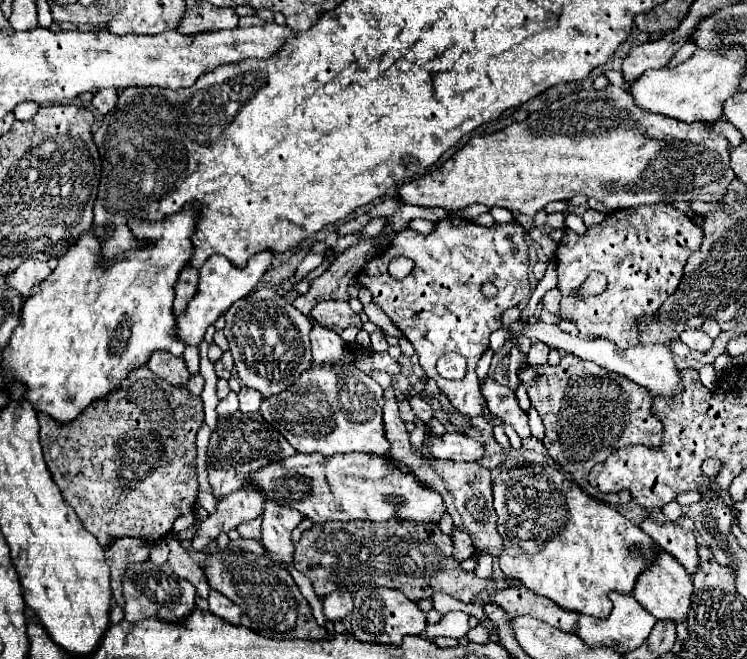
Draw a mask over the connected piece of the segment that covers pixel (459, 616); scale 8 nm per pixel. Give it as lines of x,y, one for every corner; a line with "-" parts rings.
447,612
441,616
439,622
429,624
425,630
425,636
431,640
435,636
449,636
449,638
461,638
467,634
469,624
467,624
467,614
465,612

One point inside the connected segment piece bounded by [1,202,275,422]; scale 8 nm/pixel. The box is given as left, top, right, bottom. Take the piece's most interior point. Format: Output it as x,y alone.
92,321

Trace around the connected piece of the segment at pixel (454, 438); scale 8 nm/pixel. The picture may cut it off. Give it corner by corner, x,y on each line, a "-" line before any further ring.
431,432
425,442
431,454
441,460
475,462
483,456
483,446
461,432
445,432
443,436

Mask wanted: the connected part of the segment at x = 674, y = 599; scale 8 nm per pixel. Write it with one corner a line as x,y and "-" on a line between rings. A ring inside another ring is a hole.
659,550
657,558
647,566
645,572
639,574
633,596
655,618
673,618
675,622
679,622
689,610
691,592
693,592
691,574
681,566
681,562
675,560
675,556
671,556
667,550

